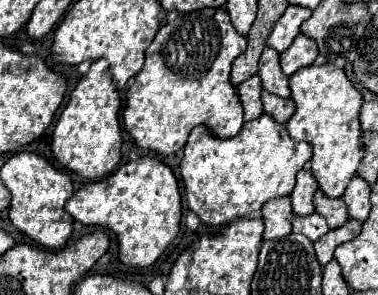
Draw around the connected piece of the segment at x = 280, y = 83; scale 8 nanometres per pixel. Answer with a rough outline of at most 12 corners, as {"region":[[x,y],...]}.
{"region":[[267,46],[259,60],[263,88],[291,96],[289,76],[281,72],[279,52]]}

